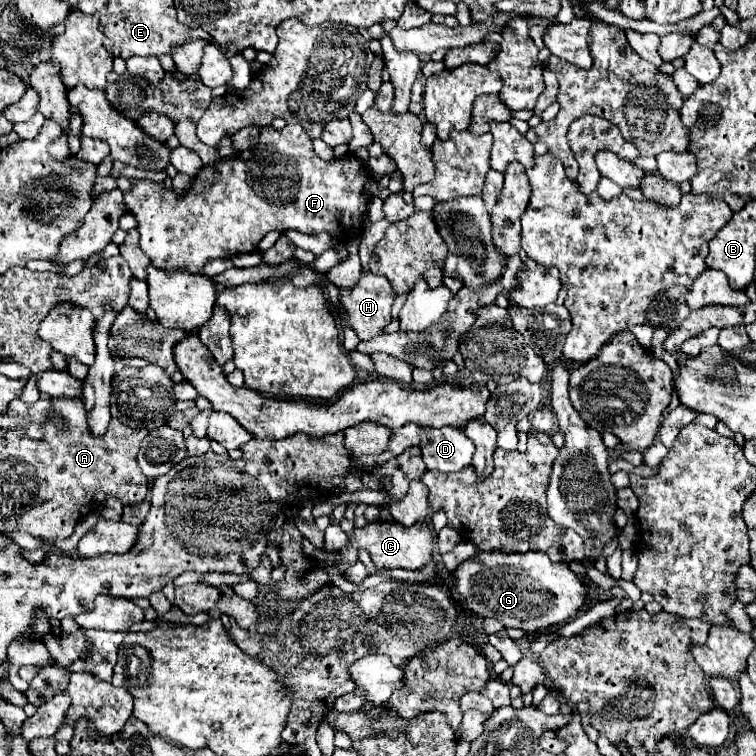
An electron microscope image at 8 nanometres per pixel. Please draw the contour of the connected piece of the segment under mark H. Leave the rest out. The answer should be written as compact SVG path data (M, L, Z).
M364 272L352 288L340 290L340 310L360 340L372 340L390 324L394 290L384 276Z

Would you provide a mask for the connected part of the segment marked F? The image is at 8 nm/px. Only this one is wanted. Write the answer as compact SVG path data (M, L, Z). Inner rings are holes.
M286 124L280 132L272 126L262 126L258 144L254 148L246 150L246 154L240 154L236 158L224 158L210 166L202 166L202 170L192 178L192 186L184 196L174 194L174 190L158 190L158 182L152 180L130 180L132 188L124 192L124 202L128 212L134 214L138 220L140 246L150 256L156 268L164 268L166 272L182 268L186 272L198 274L202 272L202 266L212 258L228 258L228 254L236 256L254 252L258 248L258 242L270 230L298 230L304 234L328 232L338 240L348 240L344 236L350 236L354 228L360 234L360 228L364 230L368 206L364 190L370 178L372 176L366 164L362 160L358 162L354 154L352 158L344 156L330 162L318 158L312 150L310 136L306 136L306 130L300 124ZM286 158L294 158L296 162L296 174L300 178L298 186L286 186Z

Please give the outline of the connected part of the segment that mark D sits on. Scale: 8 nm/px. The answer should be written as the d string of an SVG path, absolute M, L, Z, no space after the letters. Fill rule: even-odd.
M424 426L420 434L422 460L430 470L460 470L470 466L474 444L458 426L430 428Z

